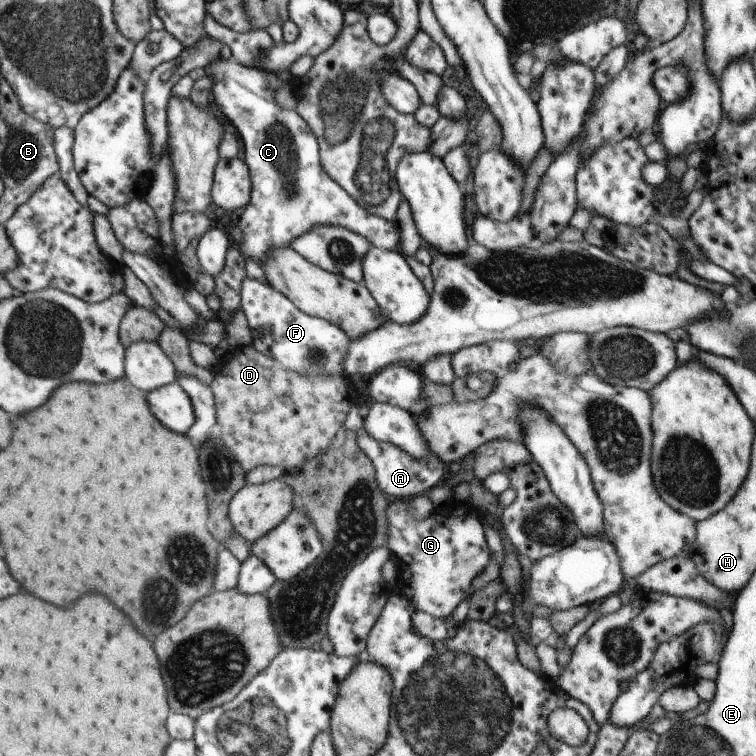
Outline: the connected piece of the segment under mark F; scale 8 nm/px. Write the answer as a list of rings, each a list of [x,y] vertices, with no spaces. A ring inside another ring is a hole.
[[[247,276],[242,280],[241,308],[252,333],[251,345],[264,356],[274,358],[284,370],[310,376],[345,375],[342,358],[346,356],[351,340],[336,324],[302,312],[274,287]]]

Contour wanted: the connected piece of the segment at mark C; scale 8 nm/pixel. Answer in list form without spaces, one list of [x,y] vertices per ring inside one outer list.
[[[218,56],[216,60],[212,60],[210,64],[206,64],[205,67],[206,76],[210,77],[213,82],[212,93],[214,95],[216,105],[218,109],[230,120],[232,125],[238,130],[238,134],[240,134],[240,138],[242,138],[242,144],[244,144],[244,161],[246,166],[249,168],[250,180],[251,180],[251,197],[244,208],[244,212],[242,212],[242,216],[240,216],[240,220],[238,220],[238,228],[240,228],[243,237],[240,242],[235,242],[234,245],[237,249],[242,253],[244,260],[246,258],[252,258],[256,264],[261,265],[262,260],[266,260],[266,256],[268,256],[268,252],[272,250],[272,248],[291,248],[290,244],[292,242],[296,242],[296,238],[300,238],[302,234],[306,234],[306,232],[310,232],[312,228],[316,228],[316,226],[339,226],[346,227],[350,232],[355,232],[360,236],[363,236],[370,242],[374,247],[383,248],[386,250],[393,250],[399,244],[399,229],[396,226],[396,223],[388,222],[388,220],[384,220],[384,218],[380,218],[379,216],[374,216],[374,214],[370,214],[366,212],[366,209],[363,206],[360,206],[356,200],[348,194],[335,180],[332,180],[320,164],[319,160],[319,144],[315,134],[312,132],[312,129],[298,116],[298,113],[295,110],[288,110],[288,108],[282,108],[282,106],[278,106],[276,104],[276,100],[274,100],[274,94],[276,94],[277,86],[281,85],[282,82],[277,75],[269,75],[267,71],[262,71],[261,69],[253,69],[252,67],[244,66],[240,64],[238,61],[235,61],[232,57],[228,59],[222,58],[222,56]]]

